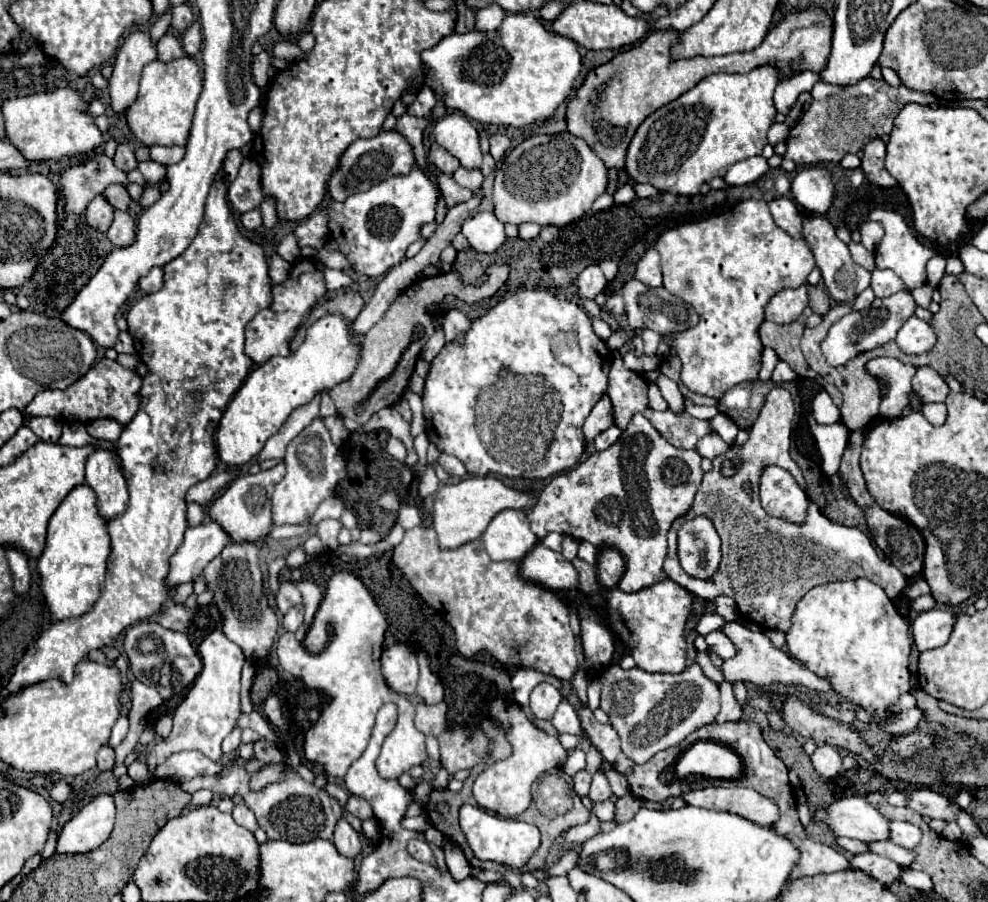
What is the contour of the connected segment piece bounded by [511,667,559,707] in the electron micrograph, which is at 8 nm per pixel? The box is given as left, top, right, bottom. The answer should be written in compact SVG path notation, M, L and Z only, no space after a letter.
M527 667L517 669L515 675L513 675L513 681L511 681L511 683L513 683L513 697L515 697L515 701L517 701L521 707L527 707L527 695L529 695L531 689L533 689L537 683L541 683L541 681L549 681L549 683L553 683L553 685L559 687L557 679L553 679L553 677L549 677L549 675L543 675L543 673L539 673L539 671L527 669Z

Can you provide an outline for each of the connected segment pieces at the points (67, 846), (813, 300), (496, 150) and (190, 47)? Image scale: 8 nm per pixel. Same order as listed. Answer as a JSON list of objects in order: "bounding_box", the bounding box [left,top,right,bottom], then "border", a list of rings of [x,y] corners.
[{"bounding_box":[57,793,115,853],"border":[[[101,793],[85,803],[63,827],[57,853],[89,853],[97,849],[113,831],[115,803],[111,793]]]},{"bounding_box":[807,285,831,315],"border":[[[807,285],[807,293],[809,293],[809,305],[813,309],[815,315],[827,315],[829,307],[831,307],[831,301],[829,301],[829,295],[821,289],[821,287],[813,287],[813,285]]]},{"bounding_box":[489,133,511,161],"border":[[[495,133],[489,141],[491,141],[491,155],[493,155],[497,161],[503,159],[505,153],[509,151],[509,147],[511,147],[509,137],[507,137],[507,135],[501,135],[501,133]]]},{"bounding_box":[183,23,203,55],"border":[[[193,23],[191,27],[187,27],[187,31],[183,33],[183,49],[185,49],[185,53],[187,55],[197,55],[199,53],[199,49],[201,49],[201,41],[203,41],[203,37],[201,37],[201,27],[199,27],[199,23]]]}]

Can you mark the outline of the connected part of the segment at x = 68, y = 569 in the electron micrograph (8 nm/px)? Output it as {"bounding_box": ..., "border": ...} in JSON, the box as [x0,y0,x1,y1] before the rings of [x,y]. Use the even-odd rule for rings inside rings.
{"bounding_box":[37,485,109,621],"border":[[[89,485],[75,487],[49,519],[45,549],[37,563],[41,593],[53,621],[81,617],[93,609],[105,583],[107,557],[109,533],[107,523],[97,515],[97,497]]]}

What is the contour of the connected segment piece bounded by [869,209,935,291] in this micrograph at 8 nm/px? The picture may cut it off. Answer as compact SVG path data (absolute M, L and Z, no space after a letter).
M873 209L869 219L879 221L885 227L885 237L881 239L881 243L875 249L877 269L891 269L891 271L895 271L905 281L905 285L911 291L915 287L925 285L927 283L927 269L925 269L925 265L935 255L935 252L917 241L915 229L907 223L907 219L901 213L891 211L891 209Z

